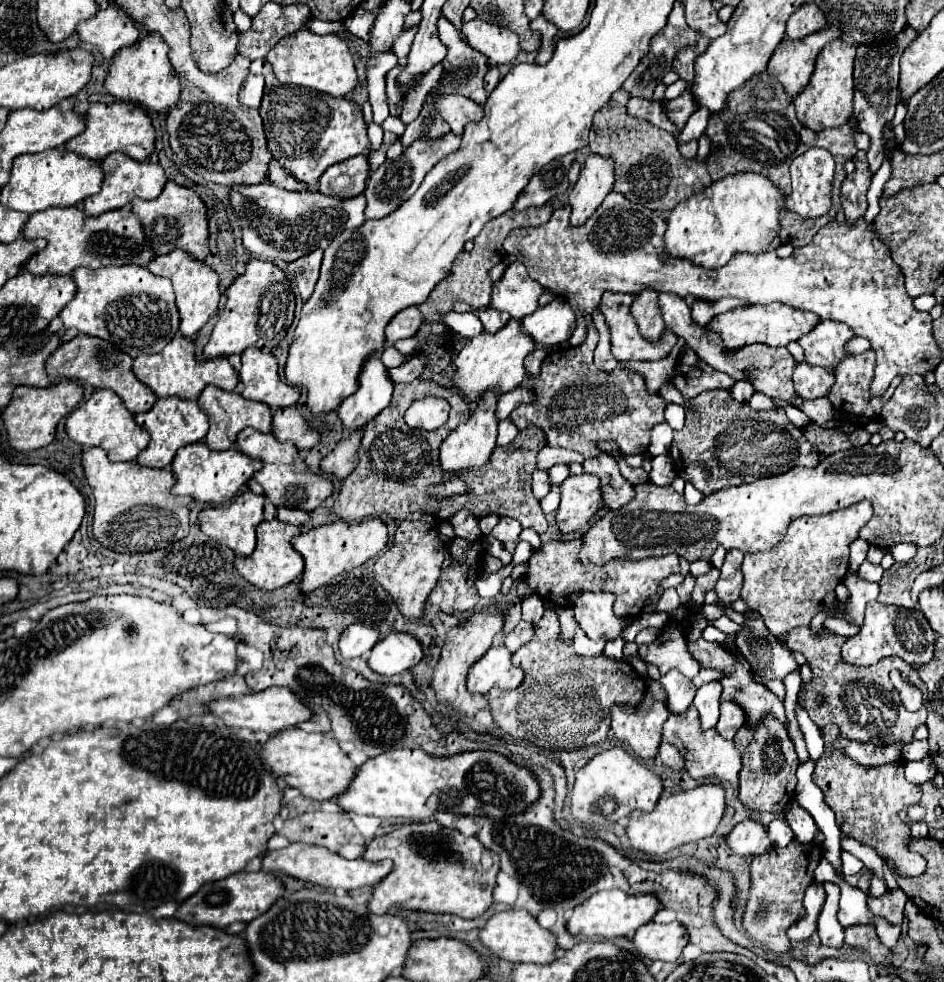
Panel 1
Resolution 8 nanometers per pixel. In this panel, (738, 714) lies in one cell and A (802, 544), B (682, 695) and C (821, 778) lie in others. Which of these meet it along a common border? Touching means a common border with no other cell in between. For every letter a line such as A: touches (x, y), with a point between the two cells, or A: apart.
A: apart
B: apart
C: apart

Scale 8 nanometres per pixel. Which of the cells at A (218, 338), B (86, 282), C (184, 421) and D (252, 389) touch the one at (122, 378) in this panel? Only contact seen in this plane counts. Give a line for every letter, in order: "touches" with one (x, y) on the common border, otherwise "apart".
A: apart
B: touches (109, 343)
C: touches (148, 409)
D: apart

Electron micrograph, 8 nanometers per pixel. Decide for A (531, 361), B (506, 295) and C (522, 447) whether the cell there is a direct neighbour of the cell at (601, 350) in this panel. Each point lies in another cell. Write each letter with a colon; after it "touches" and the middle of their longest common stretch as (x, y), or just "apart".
A: apart
B: apart
C: apart

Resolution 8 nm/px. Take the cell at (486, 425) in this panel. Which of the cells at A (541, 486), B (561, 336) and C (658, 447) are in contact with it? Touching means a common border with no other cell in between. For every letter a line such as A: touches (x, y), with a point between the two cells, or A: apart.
A: apart
B: apart
C: apart

